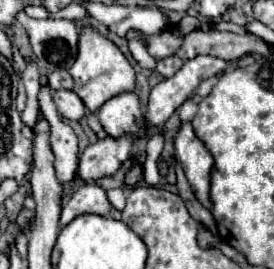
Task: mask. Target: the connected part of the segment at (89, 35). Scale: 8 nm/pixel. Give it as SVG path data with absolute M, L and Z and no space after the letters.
M80 27L78 57L70 67L70 75L74 77L74 93L84 101L86 109L90 111L98 111L100 105L112 95L132 91L136 83L134 69L124 57L124 53L110 39L102 37L94 27Z

